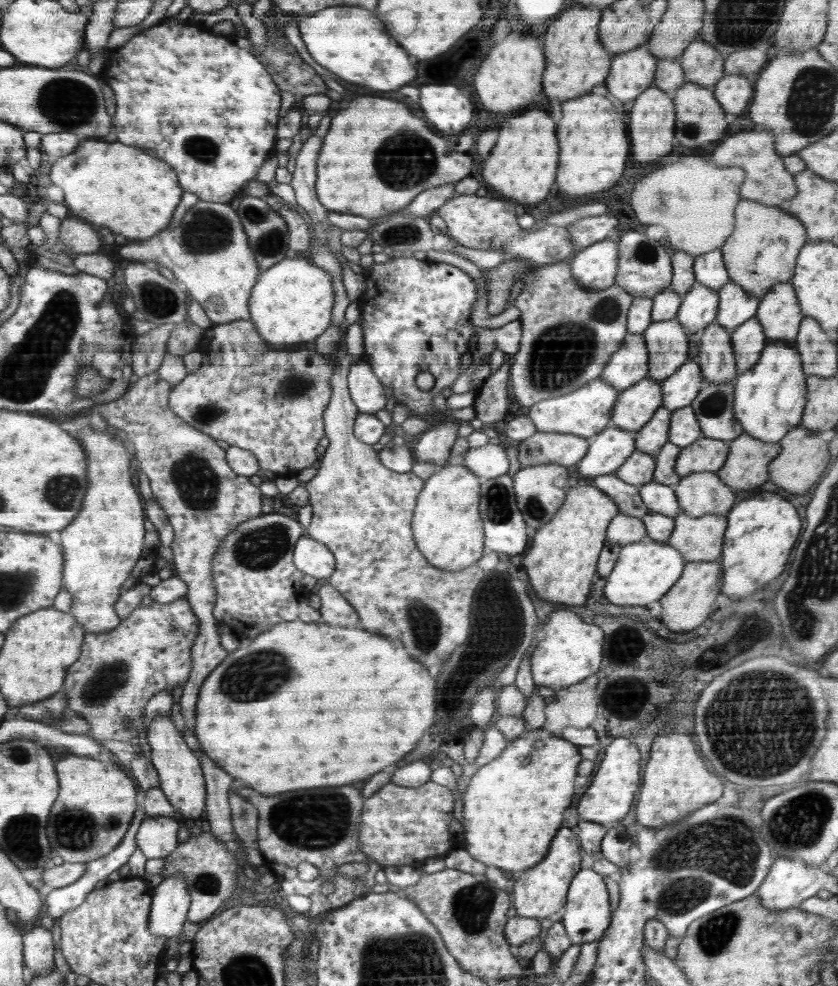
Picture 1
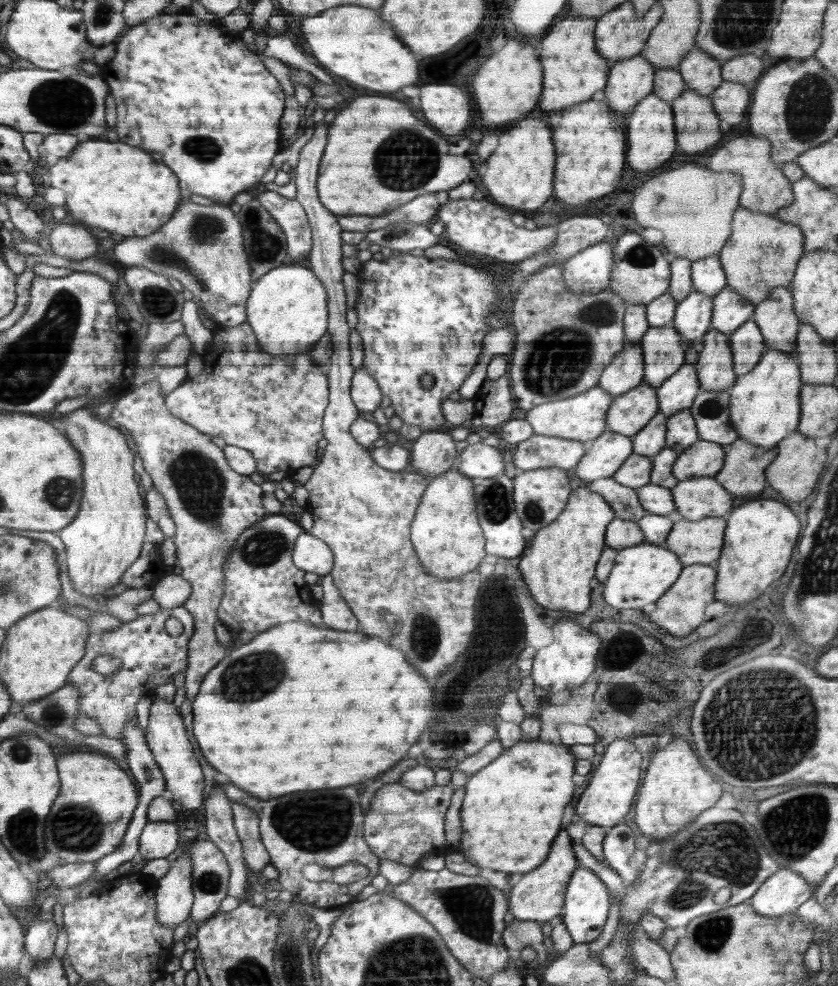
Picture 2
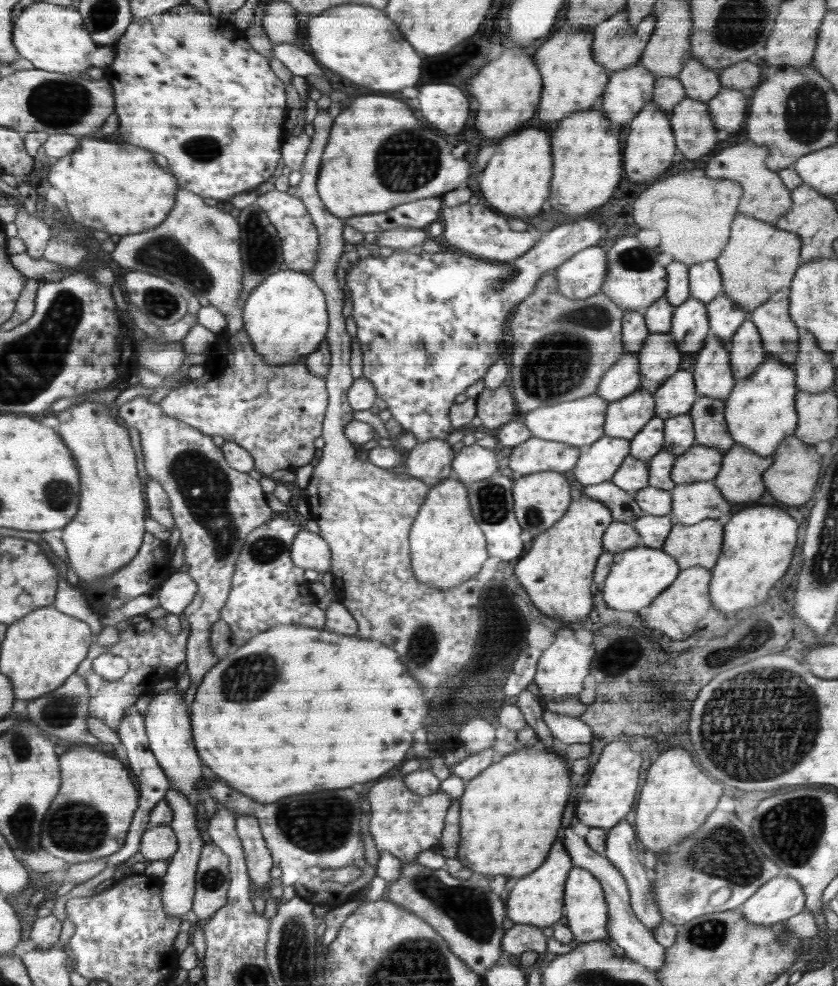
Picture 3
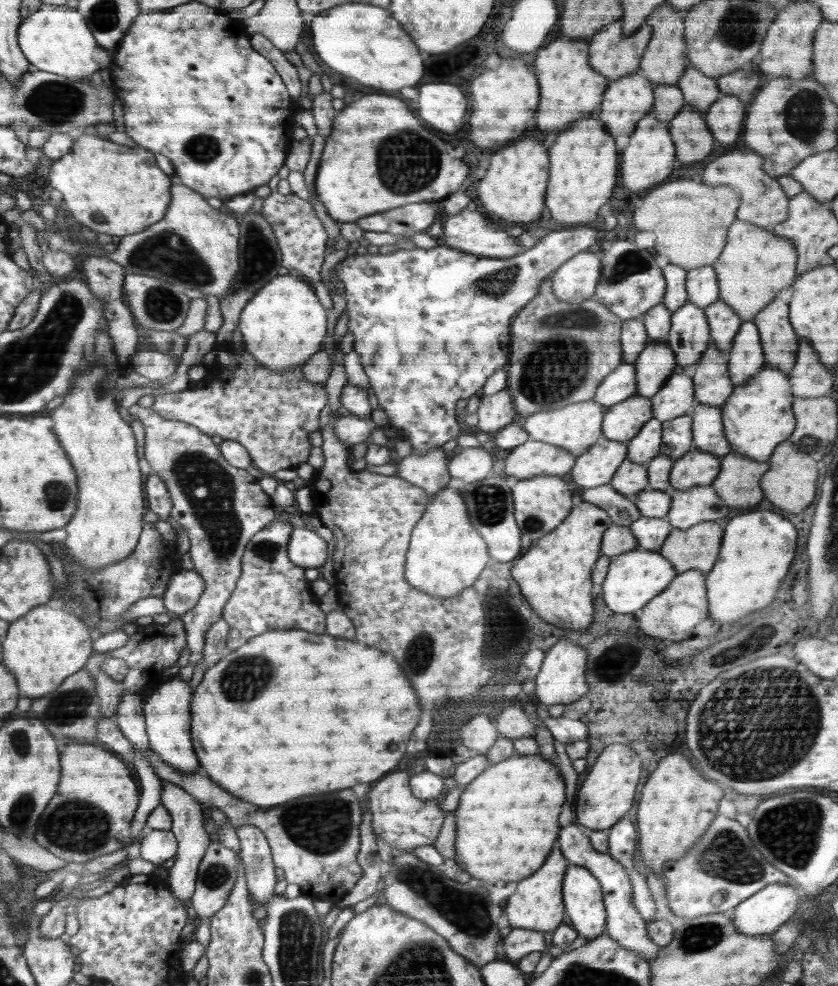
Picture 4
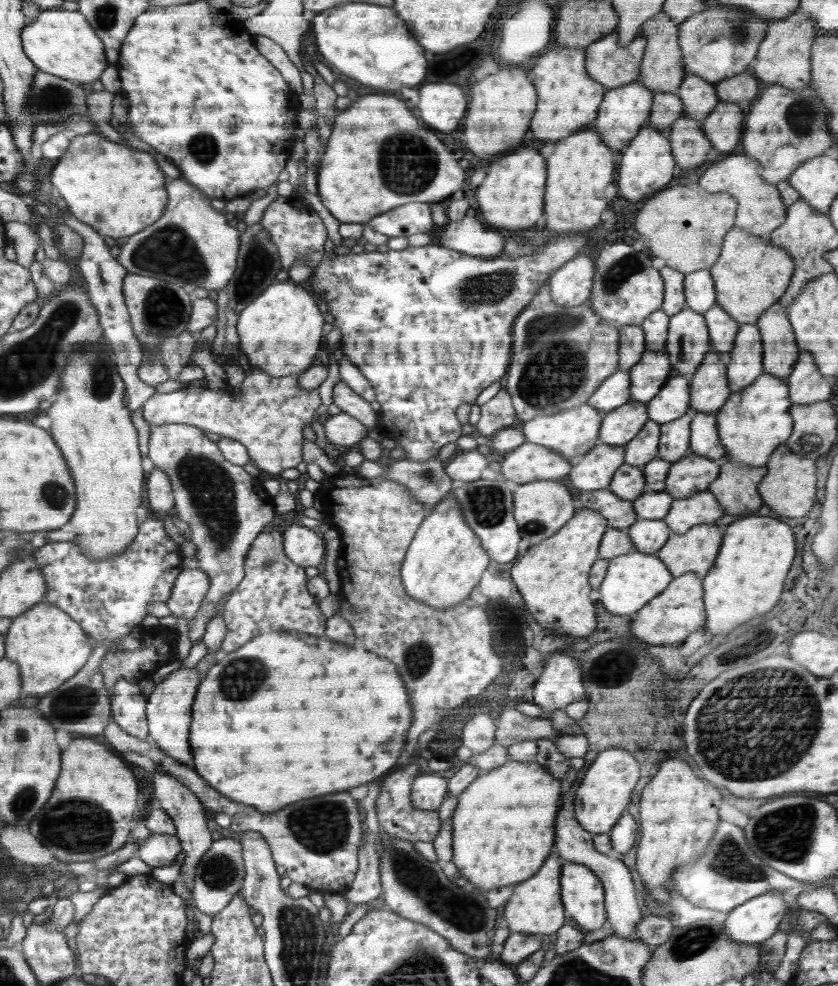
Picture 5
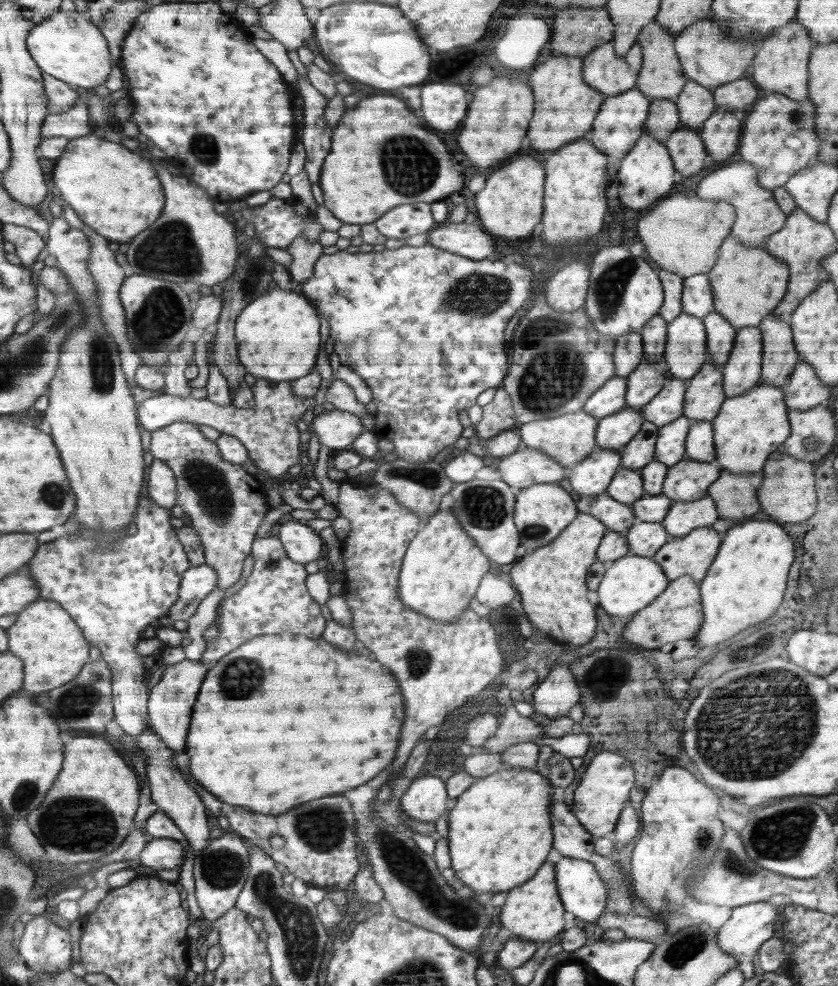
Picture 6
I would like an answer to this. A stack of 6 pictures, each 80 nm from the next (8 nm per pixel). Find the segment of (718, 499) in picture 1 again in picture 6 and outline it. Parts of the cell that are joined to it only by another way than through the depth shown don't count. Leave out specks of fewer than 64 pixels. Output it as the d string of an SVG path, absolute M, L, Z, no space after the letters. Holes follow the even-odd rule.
M706 496L692 502L674 502L669 514L660 523L672 539L686 536L702 526L711 527L718 519L716 503Z

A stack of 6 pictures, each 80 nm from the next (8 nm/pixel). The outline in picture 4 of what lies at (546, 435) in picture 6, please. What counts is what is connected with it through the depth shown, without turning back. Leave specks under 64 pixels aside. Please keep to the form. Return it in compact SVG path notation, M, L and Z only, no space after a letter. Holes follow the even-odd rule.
M590 399L563 406L558 410L543 410L533 416L528 416L524 420L524 428L529 435L529 440L554 444L570 451L578 458L604 436L602 426L606 410L604 406Z

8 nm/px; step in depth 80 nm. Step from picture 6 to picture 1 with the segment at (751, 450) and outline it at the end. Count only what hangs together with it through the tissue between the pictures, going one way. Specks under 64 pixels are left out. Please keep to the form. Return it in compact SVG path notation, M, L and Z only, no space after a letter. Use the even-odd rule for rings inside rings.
M768 341L757 364L747 372L739 373L734 381L734 419L742 424L742 431L746 434L764 442L779 442L790 430L801 424L806 406L807 376L803 373L800 353L792 343Z

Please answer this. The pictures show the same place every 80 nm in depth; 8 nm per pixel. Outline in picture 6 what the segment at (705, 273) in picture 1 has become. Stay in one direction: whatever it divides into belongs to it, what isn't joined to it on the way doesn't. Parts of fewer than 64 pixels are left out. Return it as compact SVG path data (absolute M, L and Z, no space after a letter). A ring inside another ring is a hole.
M707 274L685 278L684 308L682 312L704 318L713 310L713 292Z

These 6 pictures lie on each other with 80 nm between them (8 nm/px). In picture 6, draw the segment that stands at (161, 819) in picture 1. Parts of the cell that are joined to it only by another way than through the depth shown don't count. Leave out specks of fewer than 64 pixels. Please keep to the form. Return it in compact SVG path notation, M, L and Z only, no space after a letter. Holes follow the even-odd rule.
M166 837L154 838L140 852L139 862L156 871L181 868L185 861L184 845L181 841Z

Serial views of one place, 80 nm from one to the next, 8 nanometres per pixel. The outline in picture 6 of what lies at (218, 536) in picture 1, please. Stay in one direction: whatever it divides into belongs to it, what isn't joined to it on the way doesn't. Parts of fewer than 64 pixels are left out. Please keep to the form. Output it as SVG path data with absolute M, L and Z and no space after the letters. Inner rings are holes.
M176 422L165 426L164 429L156 430L152 433L149 450L152 458L162 460L175 474L177 502L183 508L183 514L190 516L191 526L200 536L204 551L204 564L214 568L218 573L216 590L229 588L242 576L242 562L250 554L254 534L268 512L268 508L264 506L264 498L268 490L262 486L262 482L256 480L255 475L244 472L240 464L233 464L222 459L217 443L205 438L200 427L194 423Z

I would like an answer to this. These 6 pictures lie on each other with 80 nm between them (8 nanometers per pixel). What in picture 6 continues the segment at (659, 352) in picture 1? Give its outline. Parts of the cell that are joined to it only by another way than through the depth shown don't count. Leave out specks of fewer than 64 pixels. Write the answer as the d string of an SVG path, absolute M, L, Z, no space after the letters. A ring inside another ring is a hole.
M659 362L640 363L628 378L628 392L625 394L625 406L634 410L641 410L664 388L667 364Z

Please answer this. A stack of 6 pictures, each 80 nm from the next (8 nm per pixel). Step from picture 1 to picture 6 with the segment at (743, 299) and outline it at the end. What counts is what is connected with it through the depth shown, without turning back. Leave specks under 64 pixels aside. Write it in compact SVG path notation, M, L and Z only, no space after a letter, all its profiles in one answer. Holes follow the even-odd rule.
M714 310L703 318L703 323L707 338L707 354L714 364L722 366L729 359L737 330Z

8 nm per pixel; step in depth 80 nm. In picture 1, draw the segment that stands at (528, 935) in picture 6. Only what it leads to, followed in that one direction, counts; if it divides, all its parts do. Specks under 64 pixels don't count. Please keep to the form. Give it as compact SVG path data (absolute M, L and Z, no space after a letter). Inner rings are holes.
M562 828L562 834L554 838L554 850L550 850L550 856L546 856L536 866L522 871L520 879L515 882L513 888L514 915L541 920L549 918L564 907L571 880L586 864L578 847L578 841L572 836L572 830Z

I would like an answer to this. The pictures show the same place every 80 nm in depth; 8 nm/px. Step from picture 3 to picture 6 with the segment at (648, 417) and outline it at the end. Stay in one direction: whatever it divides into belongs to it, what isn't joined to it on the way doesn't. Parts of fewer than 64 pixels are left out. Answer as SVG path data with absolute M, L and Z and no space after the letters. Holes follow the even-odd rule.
M628 407L600 419L600 428L597 430L596 448L621 453L641 431L645 422L642 409L634 410Z

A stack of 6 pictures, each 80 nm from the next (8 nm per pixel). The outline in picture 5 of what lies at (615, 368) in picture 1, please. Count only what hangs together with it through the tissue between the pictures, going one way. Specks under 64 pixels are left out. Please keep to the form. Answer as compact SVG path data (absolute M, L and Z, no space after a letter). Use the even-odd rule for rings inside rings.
M617 369L612 377L606 378L600 388L589 398L588 404L602 414L618 409L631 400L631 370Z

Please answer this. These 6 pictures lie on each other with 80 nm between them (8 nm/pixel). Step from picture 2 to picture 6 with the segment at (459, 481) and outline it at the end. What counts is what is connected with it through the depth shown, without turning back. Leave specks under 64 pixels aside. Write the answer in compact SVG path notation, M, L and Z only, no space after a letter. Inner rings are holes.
M449 504L422 524L418 538L412 538L402 562L401 603L438 622L453 622L467 608L490 566L490 559L480 546L465 533Z

